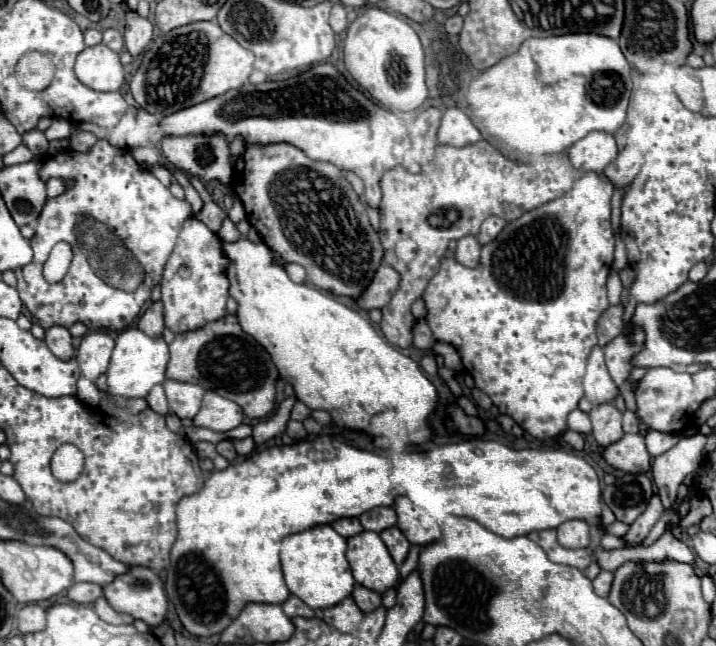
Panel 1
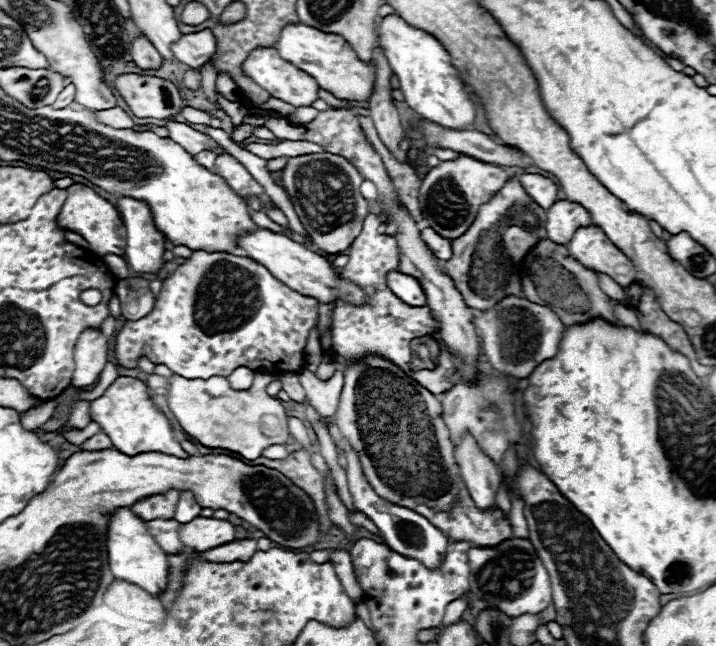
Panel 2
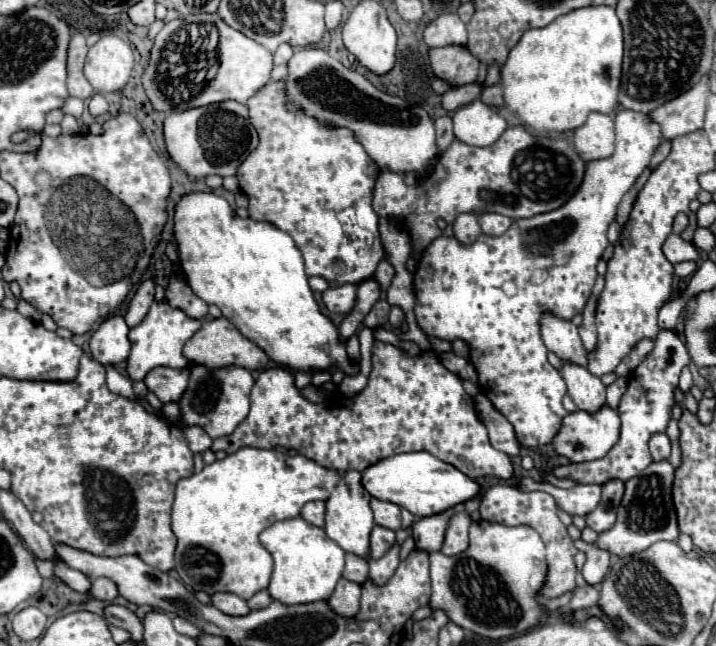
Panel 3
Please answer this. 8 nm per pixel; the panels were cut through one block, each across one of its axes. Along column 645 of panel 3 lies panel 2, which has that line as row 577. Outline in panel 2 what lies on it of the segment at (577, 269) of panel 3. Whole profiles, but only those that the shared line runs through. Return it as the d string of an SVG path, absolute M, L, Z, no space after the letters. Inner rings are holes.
M118 510L112 518L110 518L110 526L108 526L108 562L110 562L110 570L114 574L116 580L124 580L124 582L132 582L136 586L140 586L142 590L146 590L152 596L162 596L168 588L168 580L170 580L170 564L168 564L170 554L160 550L160 546L156 546L156 540L152 538L152 534L148 534L146 522L142 518L138 518L136 514L132 514L132 510Z

